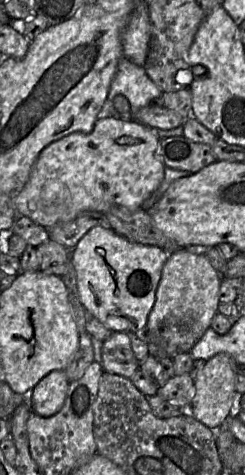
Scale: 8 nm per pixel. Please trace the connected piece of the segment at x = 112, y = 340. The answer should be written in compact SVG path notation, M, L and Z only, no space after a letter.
M112 332L102 345L102 368L105 372L130 379L140 363L131 348L127 333Z

